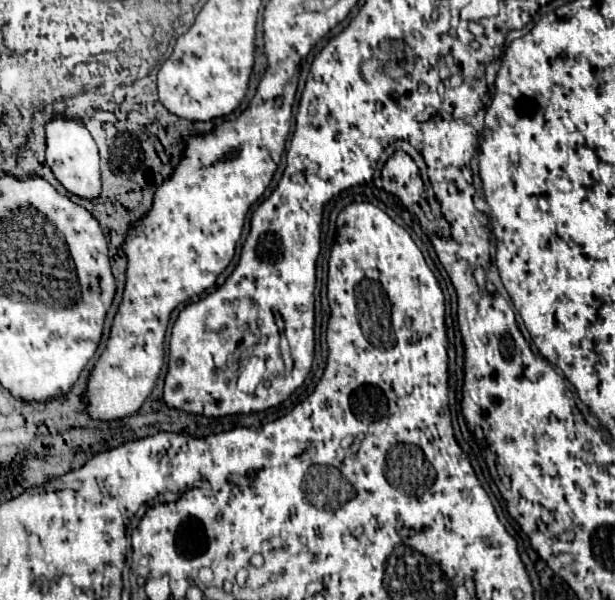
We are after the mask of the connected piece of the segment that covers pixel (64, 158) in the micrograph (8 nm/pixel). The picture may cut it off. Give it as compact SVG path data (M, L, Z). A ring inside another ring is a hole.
M53 119L45 127L47 131L47 165L51 167L57 181L71 193L83 199L97 199L101 195L101 171L99 171L99 153L93 137L79 121Z

